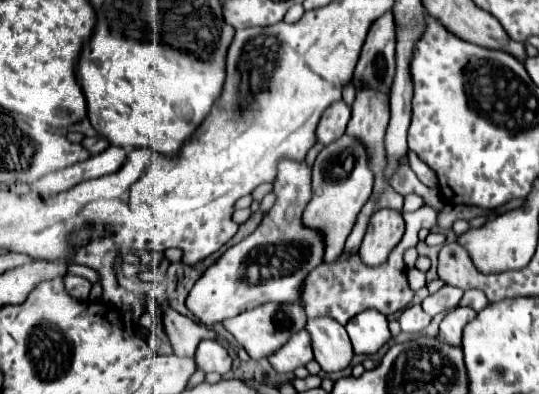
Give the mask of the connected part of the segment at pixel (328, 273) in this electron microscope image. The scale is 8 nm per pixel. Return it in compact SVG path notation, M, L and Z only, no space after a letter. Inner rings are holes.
M425 203L423 207L419 207L413 213L403 213L405 219L405 235L399 241L399 245L391 251L389 259L377 267L367 267L361 263L359 255L355 255L355 259L351 259L351 263L343 263L343 255L327 265L321 263L309 277L307 283L303 285L303 301L307 309L315 309L315 315L323 313L325 315L331 311L331 317L337 319L341 325L345 325L351 317L355 317L357 313L365 311L365 309L377 309L383 315L391 315L395 311L405 309L415 291L409 287L407 283L407 271L405 271L405 263L403 263L403 253L409 247L417 245L417 233L421 227L437 227L437 217L439 217L439 209L431 207L429 203Z

